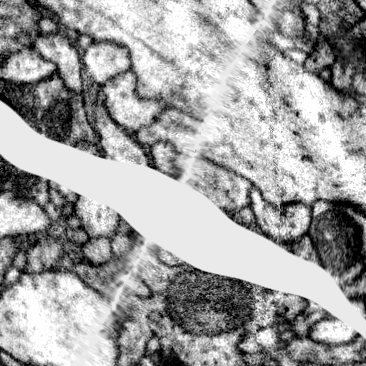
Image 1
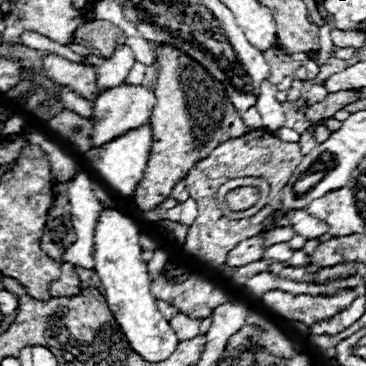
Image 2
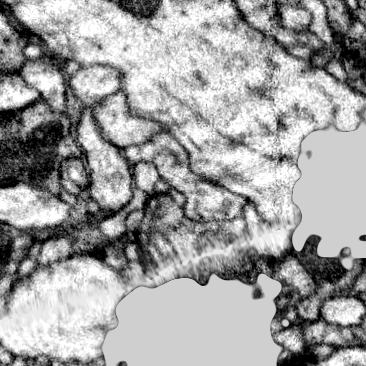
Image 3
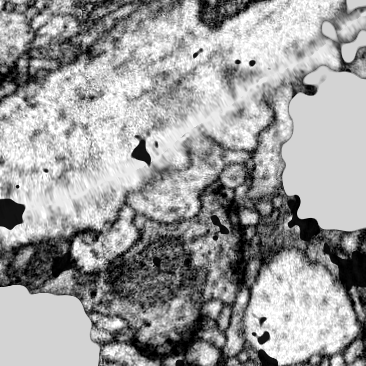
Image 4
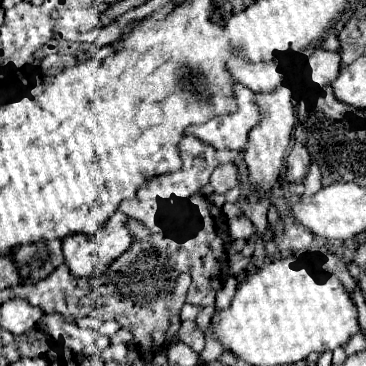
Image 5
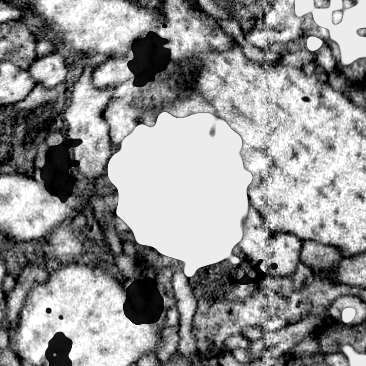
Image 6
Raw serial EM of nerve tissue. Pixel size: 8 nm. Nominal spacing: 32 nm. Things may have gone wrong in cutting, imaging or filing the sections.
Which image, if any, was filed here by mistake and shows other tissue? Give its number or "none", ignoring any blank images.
2

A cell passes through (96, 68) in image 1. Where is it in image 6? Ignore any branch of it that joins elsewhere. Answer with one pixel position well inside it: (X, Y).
(111, 73)

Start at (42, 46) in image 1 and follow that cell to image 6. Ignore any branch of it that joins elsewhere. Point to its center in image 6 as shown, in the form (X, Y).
(47, 69)

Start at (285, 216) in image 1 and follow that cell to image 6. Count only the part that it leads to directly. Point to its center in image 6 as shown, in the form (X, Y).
(278, 254)

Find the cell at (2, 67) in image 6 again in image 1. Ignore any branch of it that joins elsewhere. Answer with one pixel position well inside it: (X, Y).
(26, 68)

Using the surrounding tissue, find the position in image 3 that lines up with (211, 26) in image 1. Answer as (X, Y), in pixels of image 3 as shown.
(196, 38)

